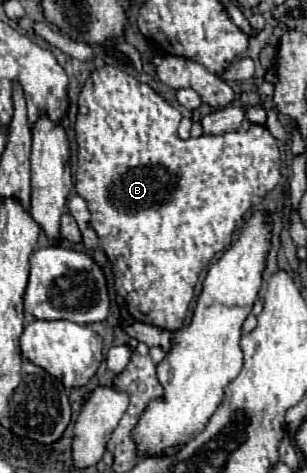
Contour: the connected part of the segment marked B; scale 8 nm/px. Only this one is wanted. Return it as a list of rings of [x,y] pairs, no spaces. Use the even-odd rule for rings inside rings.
[[[102,66],[96,68],[86,84],[82,86],[82,92],[78,96],[78,118],[74,124],[76,130],[76,142],[78,142],[78,170],[76,170],[76,192],[82,196],[88,204],[90,210],[90,228],[98,234],[100,248],[106,252],[108,260],[112,262],[112,272],[114,272],[114,286],[116,292],[126,300],[128,312],[134,316],[136,322],[142,324],[152,324],[164,330],[180,330],[184,326],[188,306],[194,298],[194,286],[200,278],[200,272],[210,264],[210,260],[226,250],[232,242],[232,234],[236,230],[236,224],[242,220],[244,212],[250,210],[254,204],[258,204],[266,192],[270,192],[278,182],[280,182],[280,148],[276,138],[268,132],[266,126],[252,124],[248,130],[238,130],[230,134],[220,134],[220,136],[198,136],[198,138],[188,138],[182,140],[178,136],[178,124],[180,124],[182,114],[178,109],[166,102],[160,94],[156,94],[148,84],[138,82],[136,78],[128,76],[126,72],[114,68],[114,66]]]

